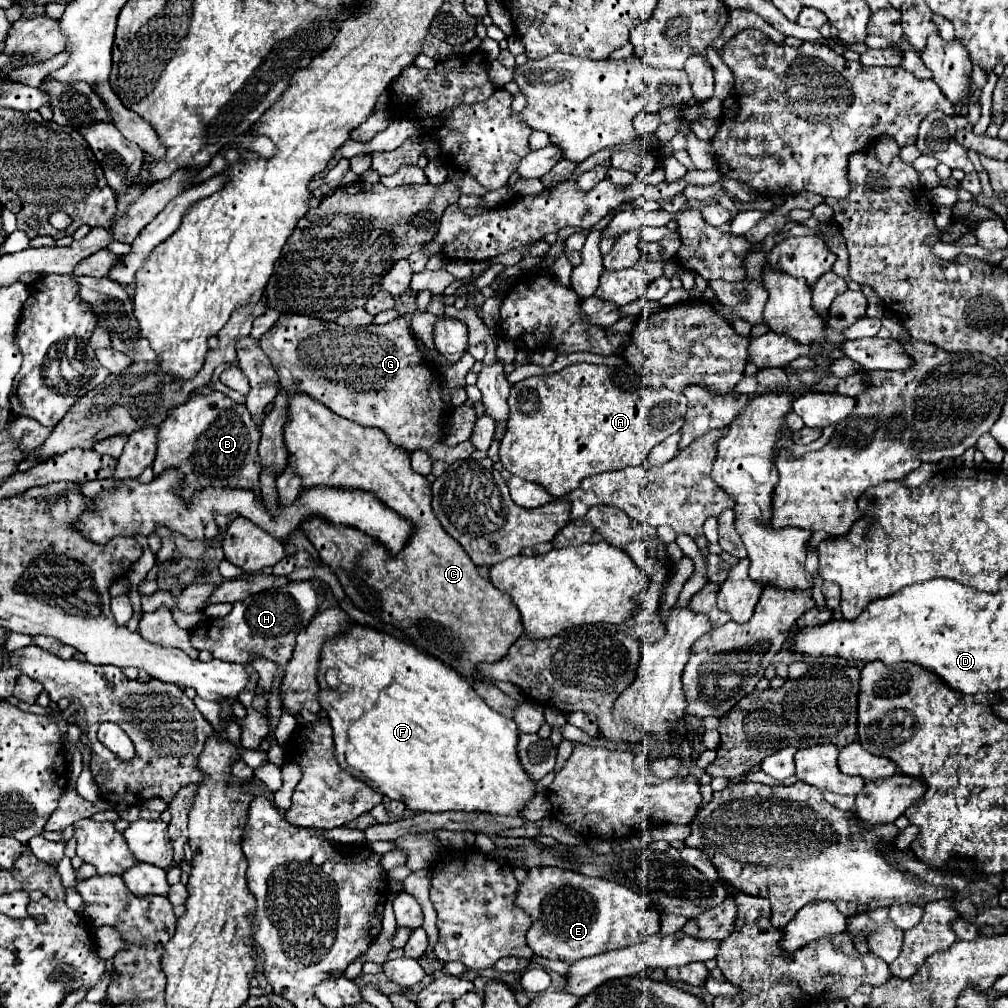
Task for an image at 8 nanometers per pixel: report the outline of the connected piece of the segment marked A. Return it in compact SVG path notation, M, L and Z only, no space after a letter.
M571 364L555 374L531 376L511 386L509 422L501 440L501 464L515 476L547 488L555 498L573 492L587 476L613 472L627 466L641 466L653 446L675 434L683 426L687 400L681 392L663 386L661 380L651 378L643 368L627 366L597 366Z

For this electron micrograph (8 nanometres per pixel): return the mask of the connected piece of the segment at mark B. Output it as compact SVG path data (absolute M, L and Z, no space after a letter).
M221 392L195 394L185 404L173 408L159 426L159 448L153 462L153 472L161 474L167 468L181 470L185 474L185 488L181 490L185 502L189 502L201 486L239 486L249 490L249 486L257 482L257 488L251 490L261 494L261 464L257 464L259 440L261 428L253 422L245 404L239 404Z

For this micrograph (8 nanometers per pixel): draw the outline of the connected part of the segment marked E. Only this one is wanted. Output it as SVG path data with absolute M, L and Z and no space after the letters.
M531 868L519 884L515 904L527 912L531 926L529 948L543 958L577 962L587 956L611 952L641 942L645 934L659 932L659 912L633 890L601 878L587 878L561 868Z

